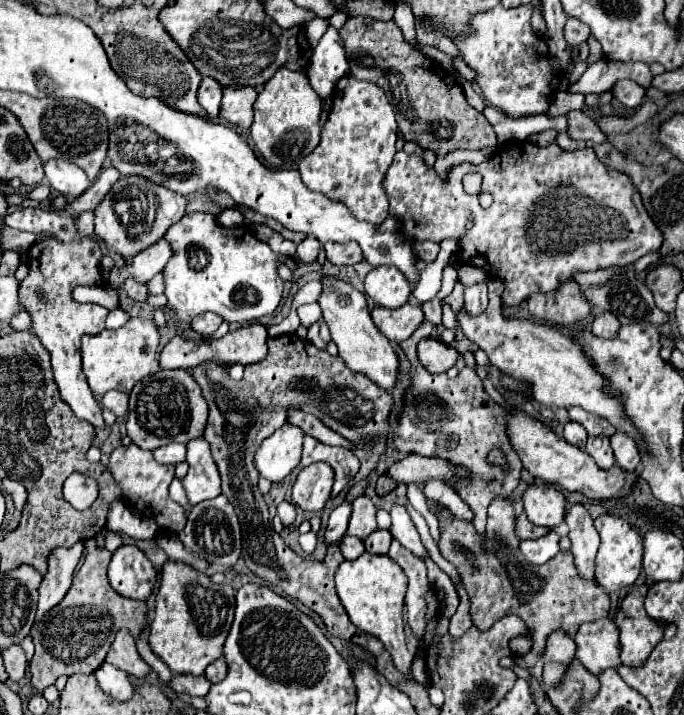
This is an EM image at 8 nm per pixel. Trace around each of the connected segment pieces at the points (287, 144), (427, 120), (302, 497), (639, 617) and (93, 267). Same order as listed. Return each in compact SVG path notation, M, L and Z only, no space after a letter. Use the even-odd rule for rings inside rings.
M281 67L263 87L255 101L255 121L251 125L251 139L259 153L273 167L297 167L321 141L321 97L313 91L305 73Z
M349 17L339 35L345 41L351 75L359 81L377 83L387 93L405 141L415 141L437 157L455 149L487 149L497 145L491 123L467 103L457 79L407 43L393 21L369 19L367 23L365 17Z
M327 463L303 467L293 485L293 503L303 511L321 511L329 501L333 469Z
M647 585L633 587L615 617L615 623L621 631L621 663L627 667L641 667L655 645L663 639L663 625L645 615L645 593Z
M19 207L17 211L5 215L3 221L11 223L15 229L21 229L21 231L33 231L33 221L37 221L35 233L51 235L49 239L37 239L37 243L27 253L29 277L19 287L19 303L31 315L33 333L39 337L39 341L51 355L55 383L59 385L61 399L73 409L77 417L89 421L93 427L105 429L107 425L103 421L101 407L95 401L89 389L89 383L85 379L85 373L81 369L81 337L101 333L105 329L105 317L109 309L95 303L85 303L85 305L75 303L71 299L71 291L77 285L99 285L101 281L99 243L93 237L79 235L75 221L71 217L47 213L43 209ZM37 291L41 291L43 297L39 297Z

